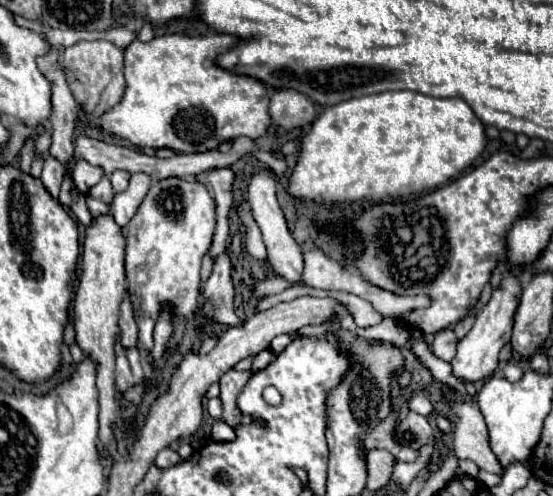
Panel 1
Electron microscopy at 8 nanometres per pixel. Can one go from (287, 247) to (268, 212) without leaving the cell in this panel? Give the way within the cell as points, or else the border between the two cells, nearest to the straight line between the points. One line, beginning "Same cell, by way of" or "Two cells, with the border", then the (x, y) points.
Same cell, by way of (277, 230)

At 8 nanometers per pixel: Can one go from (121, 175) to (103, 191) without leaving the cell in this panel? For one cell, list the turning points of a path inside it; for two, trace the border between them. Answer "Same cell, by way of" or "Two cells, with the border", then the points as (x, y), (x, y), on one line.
Two cells, with the border (109, 177), (113, 190), (116, 193)

